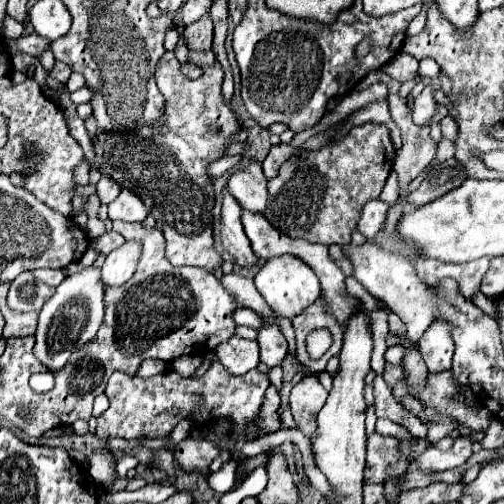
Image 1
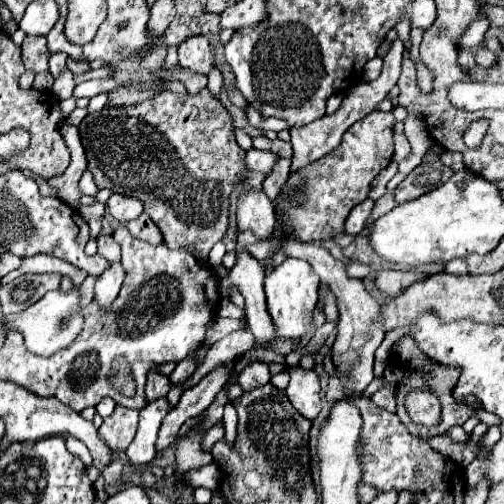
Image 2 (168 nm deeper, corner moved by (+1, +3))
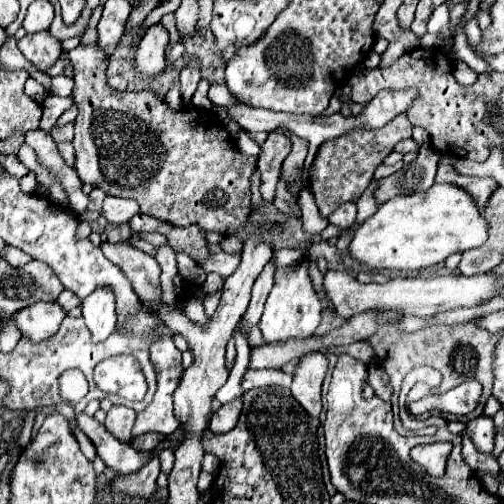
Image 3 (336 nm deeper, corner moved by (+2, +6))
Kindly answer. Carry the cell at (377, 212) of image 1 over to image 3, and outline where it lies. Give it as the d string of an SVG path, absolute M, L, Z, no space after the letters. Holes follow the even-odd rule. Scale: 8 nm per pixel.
M344 203L344 205L340 205L340 207L328 217L328 221L330 221L332 225L340 227L340 229L348 229L348 227L354 223L354 219L356 219L356 205L354 205L354 203Z

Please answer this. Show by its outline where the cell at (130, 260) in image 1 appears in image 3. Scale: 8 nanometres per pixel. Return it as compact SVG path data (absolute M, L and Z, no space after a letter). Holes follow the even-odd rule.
M96 289L82 301L82 317L92 333L92 341L104 341L116 327L114 297L110 289Z

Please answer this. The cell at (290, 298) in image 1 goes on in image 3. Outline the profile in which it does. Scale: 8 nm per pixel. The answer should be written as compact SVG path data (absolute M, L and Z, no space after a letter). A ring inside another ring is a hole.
M298 259L288 267L276 269L274 287L268 295L268 301L260 319L262 337L264 341L288 341L288 339L312 337L316 327L320 325L320 313L322 313L322 305L312 287L312 279L308 277L308 259Z

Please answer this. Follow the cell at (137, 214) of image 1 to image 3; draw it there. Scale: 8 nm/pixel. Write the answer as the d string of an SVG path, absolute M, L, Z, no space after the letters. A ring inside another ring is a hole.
M106 197L100 215L110 223L128 223L136 213L138 205L132 199L118 199L118 197Z

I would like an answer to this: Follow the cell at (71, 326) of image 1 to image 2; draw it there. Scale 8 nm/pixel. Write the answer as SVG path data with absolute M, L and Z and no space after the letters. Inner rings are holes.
M73 286L67 292L63 292L63 290L47 292L37 304L29 306L19 316L3 316L3 318L5 318L5 328L7 330L15 328L15 330L19 330L23 334L25 346L27 346L29 352L49 358L49 356L57 354L59 350L67 348L77 338L77 334L83 330L85 318L83 318L79 286Z

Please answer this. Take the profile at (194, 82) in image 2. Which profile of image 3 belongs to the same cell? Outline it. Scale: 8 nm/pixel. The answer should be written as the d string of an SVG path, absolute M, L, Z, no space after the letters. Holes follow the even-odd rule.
M201 79L198 87L192 97L192 105L198 107L199 109L211 110L213 107L211 101L208 99L208 90L210 88L210 83L206 79Z

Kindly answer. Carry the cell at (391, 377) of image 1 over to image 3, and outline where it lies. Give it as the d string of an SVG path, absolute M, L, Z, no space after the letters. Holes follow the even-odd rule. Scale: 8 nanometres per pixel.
M480 415L480 417L472 419L472 421L468 421L464 433L472 439L472 443L476 445L478 451L492 453L492 449L494 449L494 437L496 437L496 427L494 427L492 417Z

